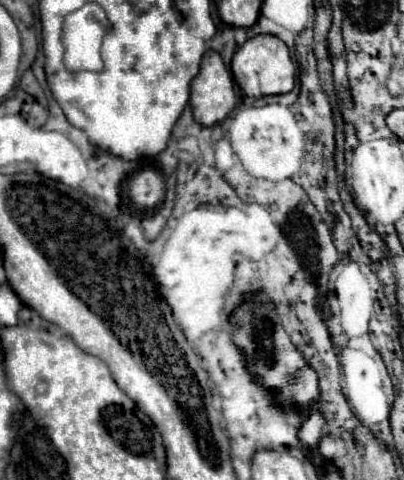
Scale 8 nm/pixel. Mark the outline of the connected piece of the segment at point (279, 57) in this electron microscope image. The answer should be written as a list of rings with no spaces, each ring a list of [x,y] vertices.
[[[257,35],[257,37],[245,41],[233,55],[231,73],[233,73],[235,83],[249,97],[265,97],[265,95],[289,93],[294,88],[296,80],[295,64],[289,57],[289,49],[275,35]]]

